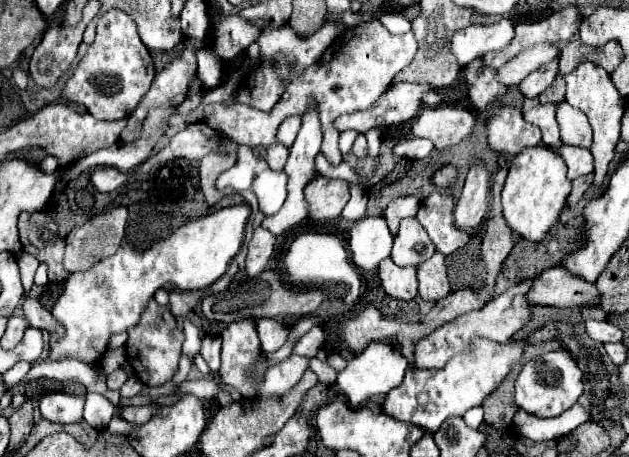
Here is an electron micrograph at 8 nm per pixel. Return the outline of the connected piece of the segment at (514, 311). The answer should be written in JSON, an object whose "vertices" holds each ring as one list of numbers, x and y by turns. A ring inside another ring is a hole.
{"vertices":[[527,279,523,283,517,283,517,285,509,287,505,293,497,295,497,299,489,301,483,309,459,315,457,319,447,321,441,327,437,327,431,335,419,339,415,343,415,353,413,353,411,367,429,369,429,371,431,369,441,369,447,363,447,359,451,359,455,353,459,353,469,343,469,339,473,339,473,337,485,337,485,339,491,339,491,341,497,341,497,343,511,341,511,335,515,331,519,331,525,325,525,321,529,319,529,305,531,303,525,299,525,293,527,293,529,287,531,287,531,279]]}

